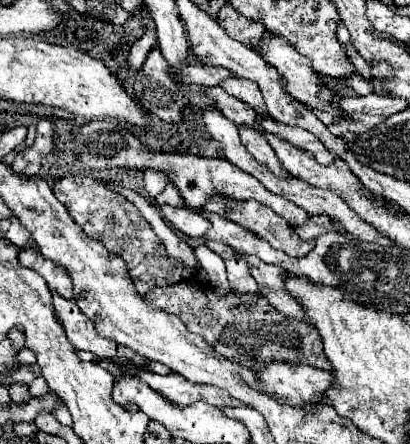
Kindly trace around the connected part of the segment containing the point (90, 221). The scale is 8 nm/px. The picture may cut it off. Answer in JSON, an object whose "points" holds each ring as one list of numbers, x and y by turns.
{"points":[[90,176,62,178,52,186,52,190,54,196,68,208,70,216,82,226,82,230,90,238,102,242,108,250,112,250,126,262,130,276,136,284,136,290,140,294,146,294,154,286,168,286,182,280,184,264,168,256,164,244,154,234,152,226,144,220,144,216,136,210,136,206,130,204,124,196,110,192,104,184,100,184]]}

